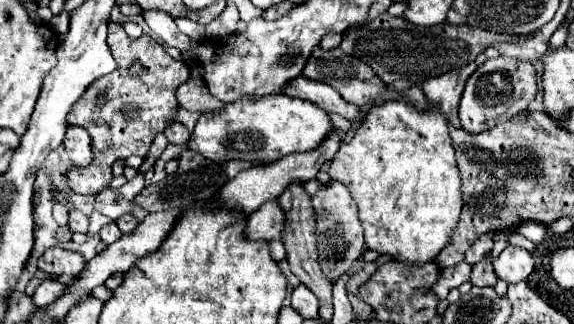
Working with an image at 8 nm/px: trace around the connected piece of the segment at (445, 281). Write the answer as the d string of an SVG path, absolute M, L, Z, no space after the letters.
M466 261L458 263L456 267L442 269L440 275L438 275L436 285L432 287L434 295L436 295L438 299L446 299L446 295L448 295L450 289L456 289L456 287L460 287L464 281L470 279L470 269L472 269L472 267L470 267Z

